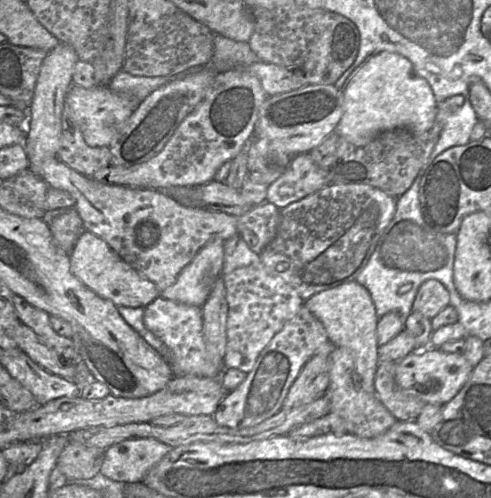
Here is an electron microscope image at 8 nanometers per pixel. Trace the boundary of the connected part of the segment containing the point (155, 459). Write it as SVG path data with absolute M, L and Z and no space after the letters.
M154 438L127 439L106 449L100 473L113 481L143 482L147 473L172 449Z

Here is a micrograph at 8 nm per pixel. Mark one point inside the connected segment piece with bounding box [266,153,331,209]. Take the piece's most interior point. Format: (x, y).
(303, 176)

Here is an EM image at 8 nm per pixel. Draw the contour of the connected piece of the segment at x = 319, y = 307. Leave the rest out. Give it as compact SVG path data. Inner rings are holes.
M353 280L314 294L304 301L304 306L323 324L329 341L352 353L363 388L375 390L374 379L379 363L376 335L379 317L369 291Z

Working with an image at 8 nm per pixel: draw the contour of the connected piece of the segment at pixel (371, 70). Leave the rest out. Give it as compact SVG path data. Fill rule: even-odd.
M382 51L370 56L347 83L343 91L343 115L336 132L355 146L365 146L379 134L390 130L423 133L433 126L436 113L434 93L429 83L415 72L412 63L398 53Z

